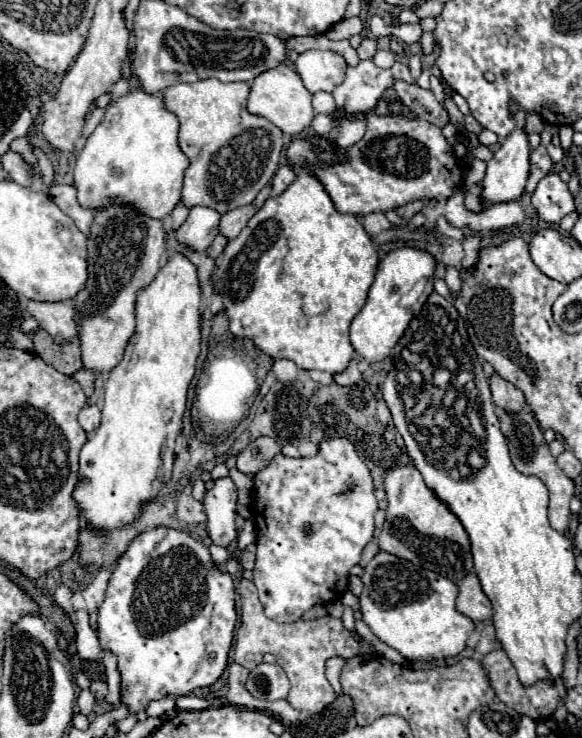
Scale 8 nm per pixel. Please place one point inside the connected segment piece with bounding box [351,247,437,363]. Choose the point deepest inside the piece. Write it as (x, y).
(378, 327)

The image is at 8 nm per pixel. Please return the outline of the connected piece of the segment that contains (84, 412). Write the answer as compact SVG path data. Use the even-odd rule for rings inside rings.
M85 405L85 407L79 411L79 425L81 425L87 433L95 431L95 429L99 427L99 423L101 423L101 411L99 411L97 405Z

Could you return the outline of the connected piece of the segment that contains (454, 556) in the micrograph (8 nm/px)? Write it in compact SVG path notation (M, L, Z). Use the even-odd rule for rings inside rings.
M415 465L389 469L383 487L387 491L389 505L387 519L379 535L379 547L459 583L473 569L473 555L467 531L455 513L451 513L447 503L443 503L435 491L425 485L423 475Z

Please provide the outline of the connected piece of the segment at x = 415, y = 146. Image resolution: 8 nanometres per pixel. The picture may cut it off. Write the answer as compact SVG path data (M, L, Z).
M401 101L391 103L391 113L403 115L367 115L367 133L345 151L349 157L347 163L315 167L315 177L323 183L341 213L367 215L373 211L389 211L415 199L435 197L443 201L461 185L463 161L453 155L441 129L419 119Z

